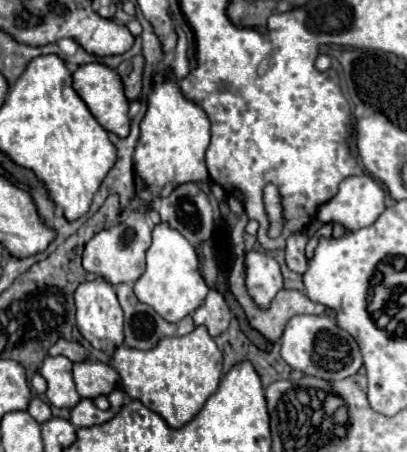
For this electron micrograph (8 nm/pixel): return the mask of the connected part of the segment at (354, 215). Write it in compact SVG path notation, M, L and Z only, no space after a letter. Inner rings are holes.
M368 175L348 177L338 193L320 207L322 223L340 223L346 231L358 231L372 225L384 213L384 189Z

